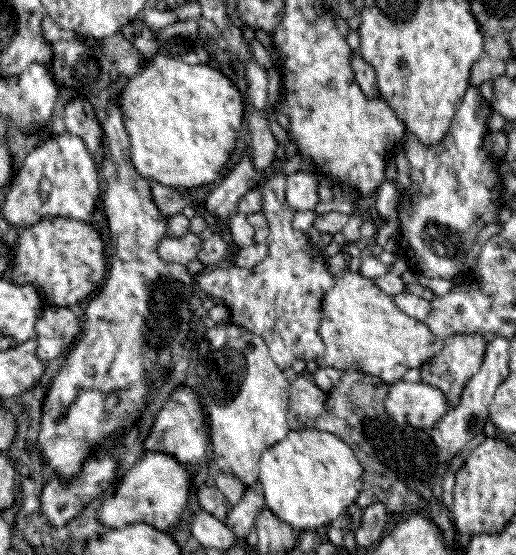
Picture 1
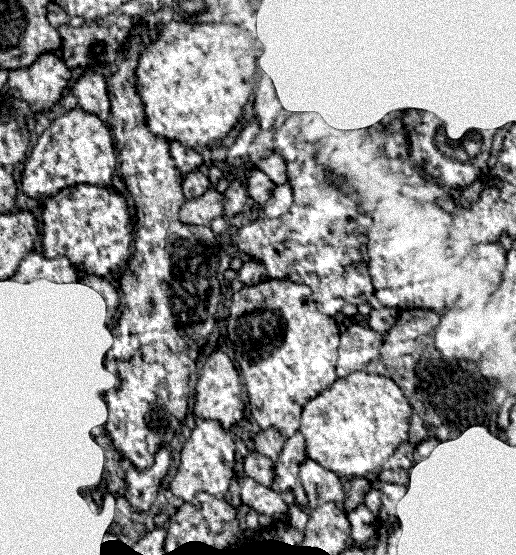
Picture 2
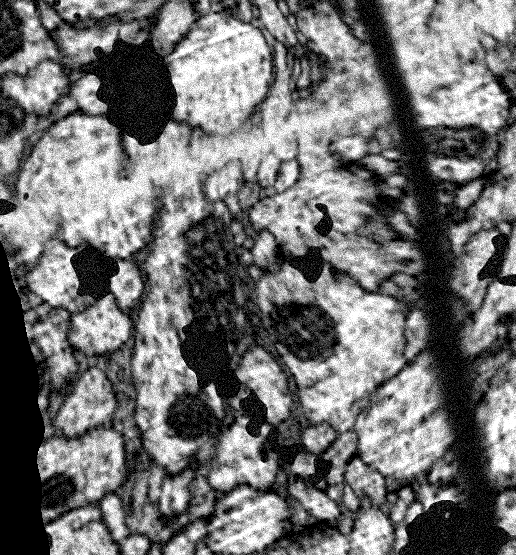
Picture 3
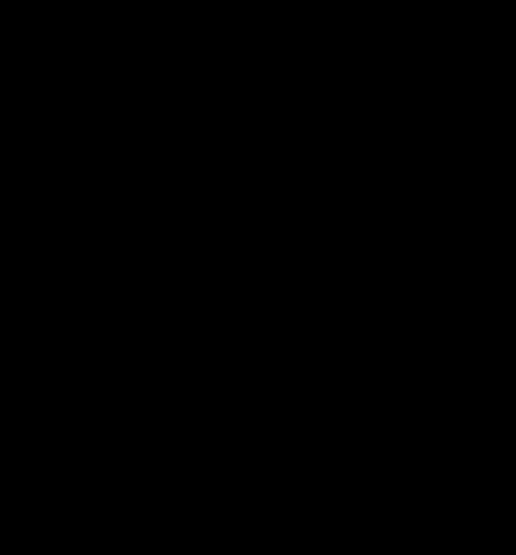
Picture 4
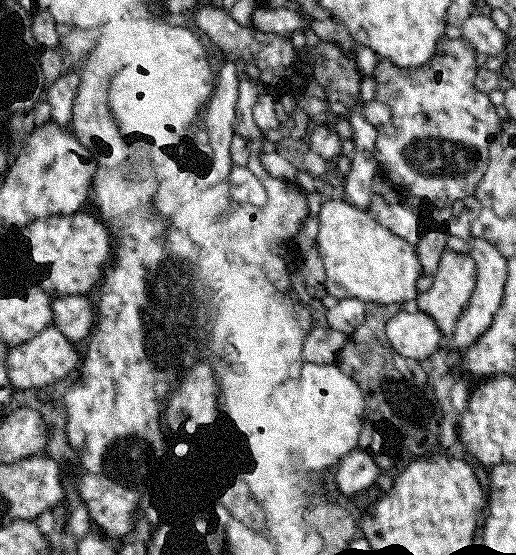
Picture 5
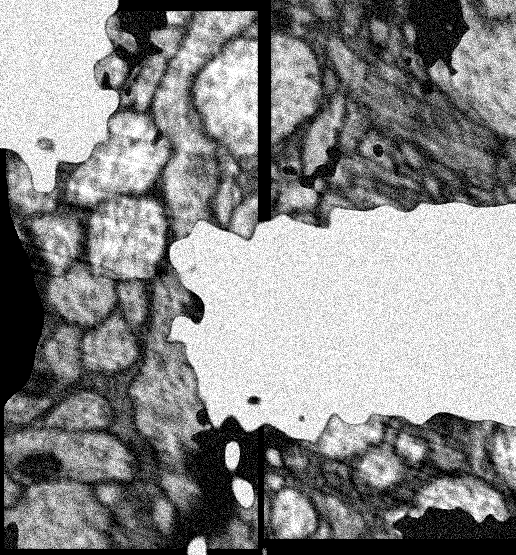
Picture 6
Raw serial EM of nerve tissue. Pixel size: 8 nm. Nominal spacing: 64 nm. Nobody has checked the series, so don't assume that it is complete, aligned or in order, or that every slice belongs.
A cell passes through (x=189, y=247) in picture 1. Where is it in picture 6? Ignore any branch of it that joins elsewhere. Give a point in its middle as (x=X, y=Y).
(x=253, y=211)

